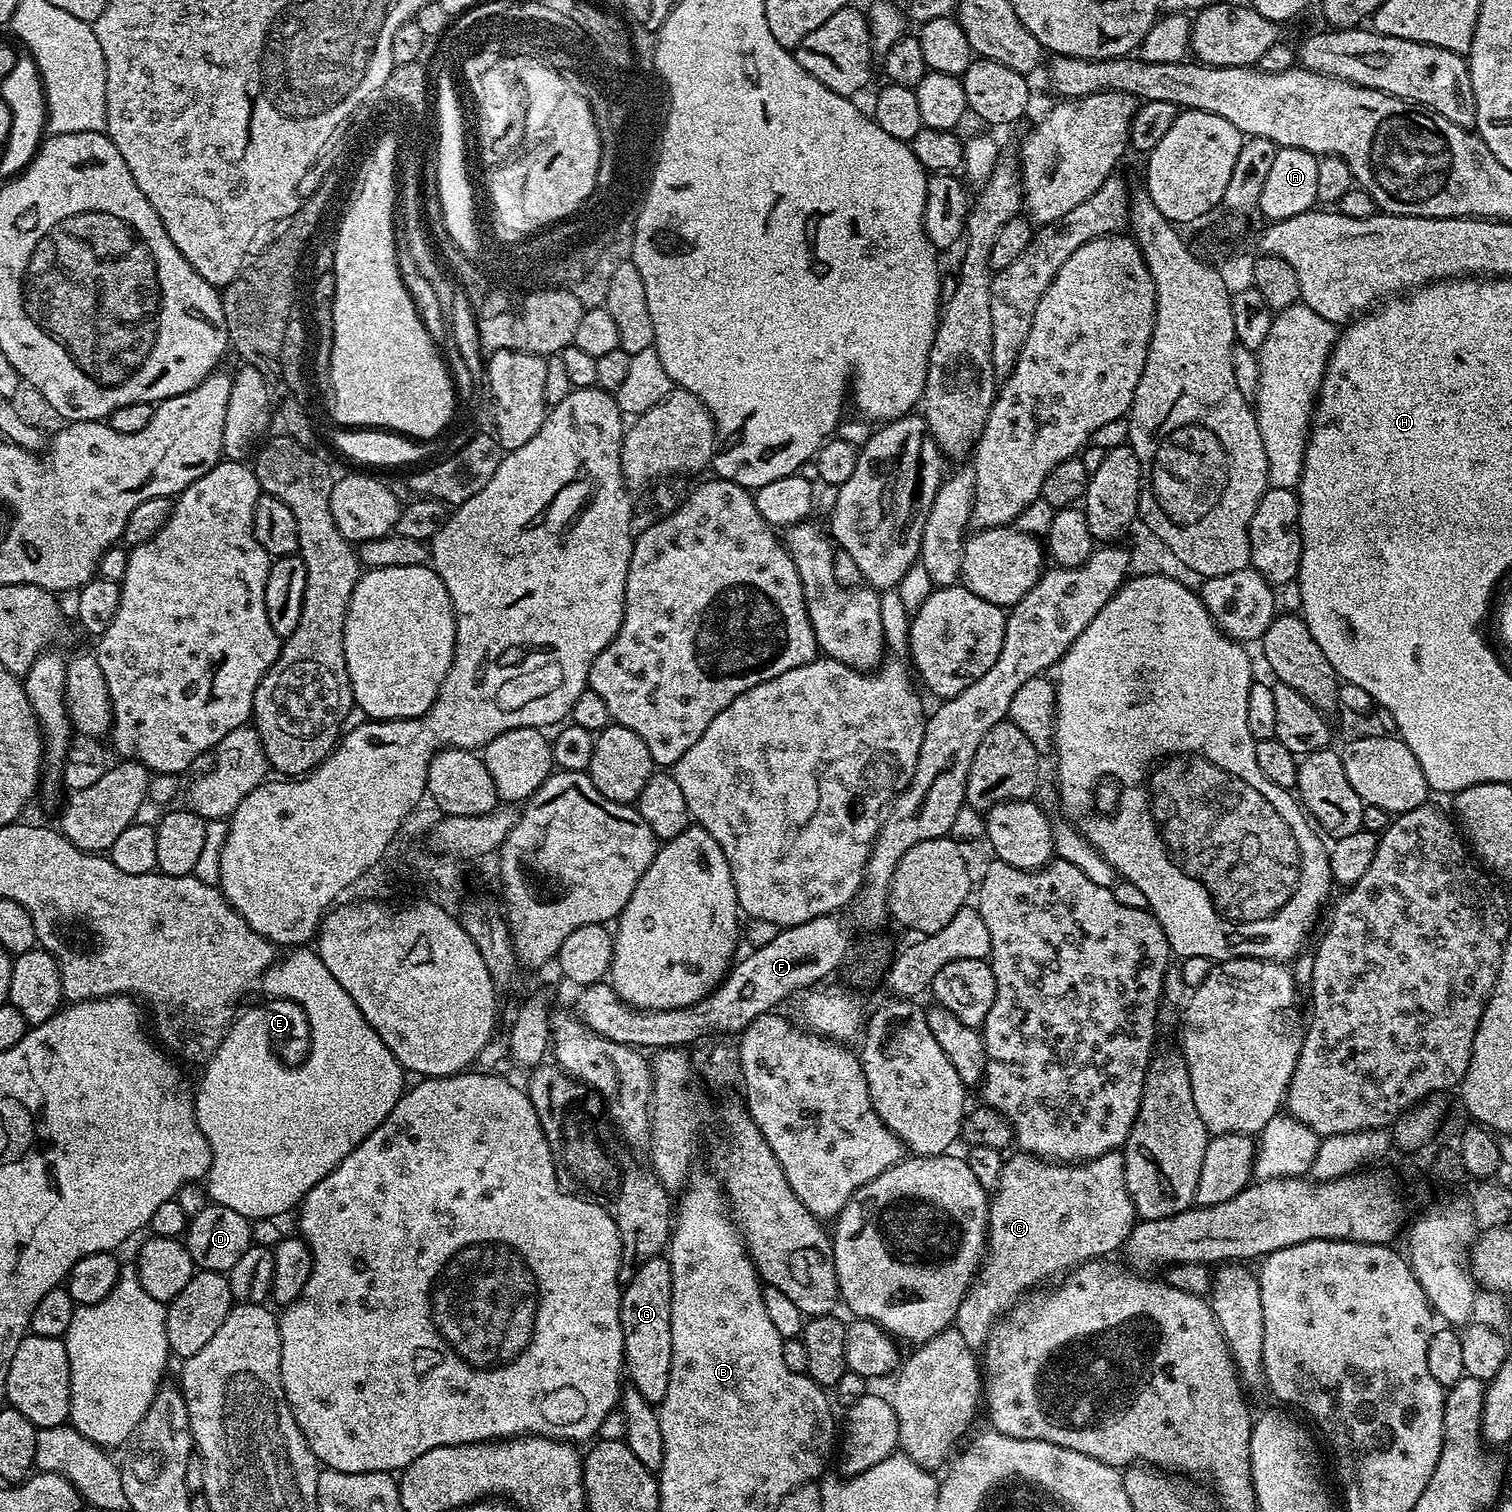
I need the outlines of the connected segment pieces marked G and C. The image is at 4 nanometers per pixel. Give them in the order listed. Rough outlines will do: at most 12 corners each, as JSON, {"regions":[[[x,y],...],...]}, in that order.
{"regions":[[[663,1255],[623,1285],[624,1371],[659,1406],[670,1383],[672,1271]],[[1022,1151],[991,1193],[954,1321],[983,1349],[1025,1293],[1138,1223],[1123,1151]]]}

